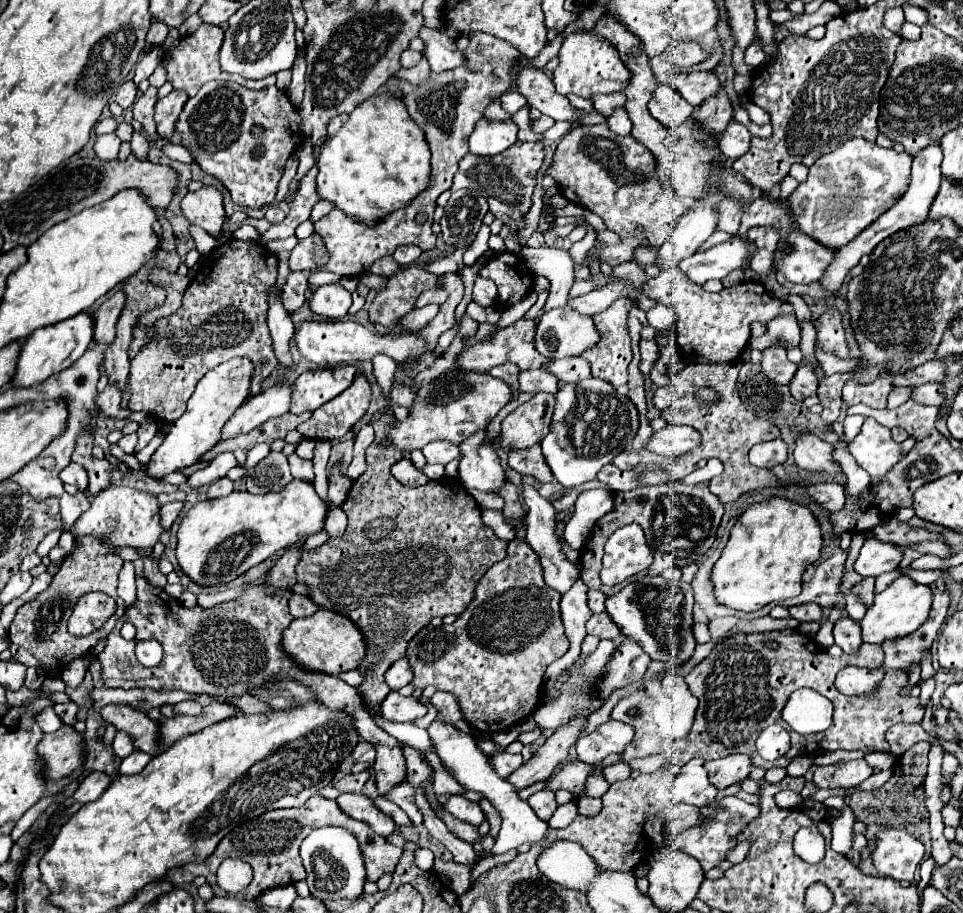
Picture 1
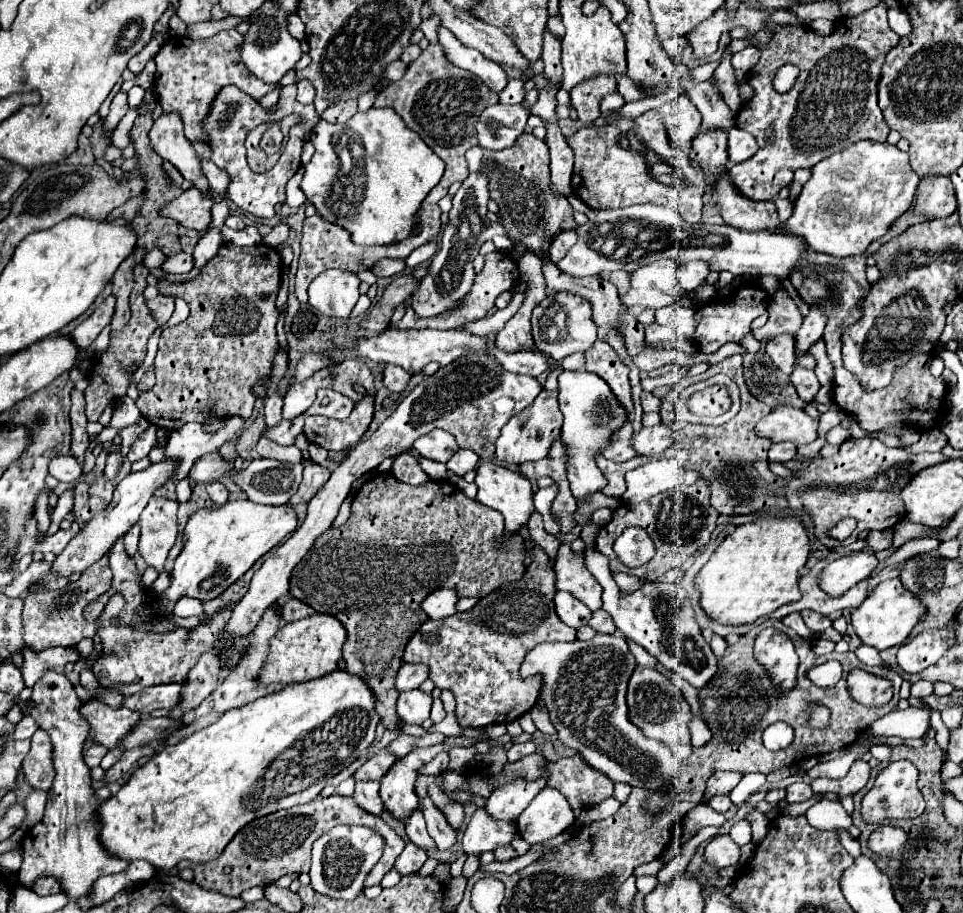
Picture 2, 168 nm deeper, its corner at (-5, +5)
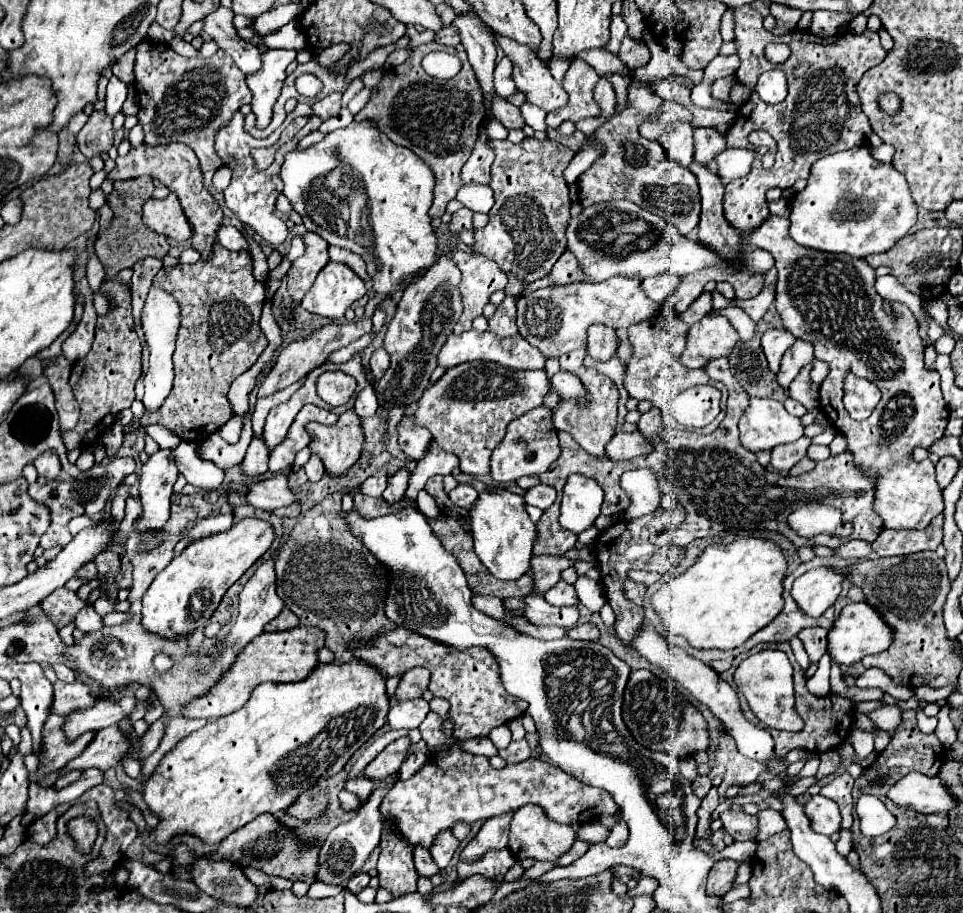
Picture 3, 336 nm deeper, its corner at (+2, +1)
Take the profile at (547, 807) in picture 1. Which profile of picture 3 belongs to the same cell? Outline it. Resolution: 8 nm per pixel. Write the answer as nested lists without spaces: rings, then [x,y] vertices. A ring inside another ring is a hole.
[[[524,805],[520,807],[510,823],[510,843],[508,849],[512,851],[512,855],[516,859],[524,859],[524,857],[532,857],[536,861],[556,861],[560,855],[564,855],[572,843],[574,843],[574,829],[570,825],[562,825],[562,823],[552,823],[552,819],[548,819],[544,815],[544,811],[540,811],[540,807],[532,807],[532,805]]]

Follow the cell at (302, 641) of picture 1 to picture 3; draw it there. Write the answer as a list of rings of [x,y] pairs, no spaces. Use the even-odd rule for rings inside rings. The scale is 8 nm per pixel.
[[[304,625],[286,629],[286,631],[262,633],[260,637],[256,637],[244,647],[240,657],[232,665],[232,669],[220,679],[220,683],[206,697],[200,697],[188,703],[188,707],[184,709],[184,715],[204,717],[204,719],[224,717],[244,707],[250,697],[250,691],[258,687],[260,683],[266,683],[266,681],[292,683],[292,681],[306,679],[318,667],[318,651],[324,647],[324,639],[326,639],[324,631],[320,631],[318,627],[304,627]]]

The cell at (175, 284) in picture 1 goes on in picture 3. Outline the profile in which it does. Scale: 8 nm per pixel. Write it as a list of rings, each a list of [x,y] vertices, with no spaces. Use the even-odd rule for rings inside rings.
[[[108,279],[102,283],[100,289],[116,301],[116,309],[108,311],[108,315],[104,317],[98,317],[96,339],[92,343],[90,353],[84,359],[76,361],[72,367],[70,385],[76,401],[80,403],[80,423],[74,431],[62,435],[68,451],[100,437],[104,429],[114,423],[116,415],[122,409],[130,407],[130,403],[134,401],[134,383],[142,373],[142,347],[134,331],[134,319],[130,313],[130,285],[116,279]]]

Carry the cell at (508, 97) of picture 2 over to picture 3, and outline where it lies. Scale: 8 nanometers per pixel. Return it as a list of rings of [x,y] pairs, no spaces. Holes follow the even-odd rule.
[[[504,57],[494,71],[494,87],[496,93],[502,97],[510,97],[516,91],[516,83],[512,77],[512,61],[508,61],[508,57]]]

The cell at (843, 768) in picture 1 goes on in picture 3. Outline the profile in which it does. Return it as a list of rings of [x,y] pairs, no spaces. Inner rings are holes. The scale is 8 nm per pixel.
[[[840,773],[820,789],[820,795],[838,803],[840,815],[842,815],[842,827],[852,825],[852,807],[854,807],[852,785],[854,785],[854,777],[850,773]]]

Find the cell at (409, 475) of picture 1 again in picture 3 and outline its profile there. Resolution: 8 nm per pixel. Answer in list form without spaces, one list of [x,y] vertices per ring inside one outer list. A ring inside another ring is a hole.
[[[398,469],[394,475],[388,477],[388,487],[384,491],[384,499],[388,503],[396,503],[404,497],[406,493],[406,487],[408,487],[408,479],[410,479],[410,473],[406,469]]]

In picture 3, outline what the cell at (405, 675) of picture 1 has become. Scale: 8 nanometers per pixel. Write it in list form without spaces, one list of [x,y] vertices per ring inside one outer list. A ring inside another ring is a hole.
[[[416,667],[416,669],[406,671],[400,677],[400,683],[398,683],[398,689],[396,689],[396,699],[404,701],[404,699],[422,697],[422,693],[428,687],[428,681],[430,681],[430,673],[424,667]]]

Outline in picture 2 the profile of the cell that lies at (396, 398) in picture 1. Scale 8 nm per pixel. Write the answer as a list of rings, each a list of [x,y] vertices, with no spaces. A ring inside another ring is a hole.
[[[385,365],[385,369],[383,369],[383,383],[393,393],[401,393],[407,387],[409,379],[411,379],[411,375],[407,371],[403,371],[403,367]]]

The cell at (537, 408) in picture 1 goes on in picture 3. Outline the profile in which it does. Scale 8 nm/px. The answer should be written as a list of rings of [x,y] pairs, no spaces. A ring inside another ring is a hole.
[[[540,405],[524,413],[522,417],[514,419],[508,425],[504,439],[500,441],[496,451],[492,451],[492,473],[490,475],[494,481],[506,483],[506,481],[516,481],[522,475],[538,475],[546,471],[552,461],[558,459],[560,447],[558,447],[558,435],[556,435],[552,415],[554,411],[550,407]]]

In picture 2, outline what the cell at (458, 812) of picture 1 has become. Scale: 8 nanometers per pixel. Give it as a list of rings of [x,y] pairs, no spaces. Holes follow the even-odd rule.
[[[477,809],[463,835],[465,855],[481,857],[483,853],[493,853],[497,847],[511,845],[513,831],[509,823],[495,823],[485,809]]]

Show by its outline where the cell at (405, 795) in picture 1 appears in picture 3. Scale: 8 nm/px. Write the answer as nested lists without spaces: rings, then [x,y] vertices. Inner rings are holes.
[[[442,831],[440,835],[436,835],[436,843],[432,843],[430,853],[440,869],[444,869],[450,863],[456,847],[458,847],[458,841],[452,835],[452,831]]]

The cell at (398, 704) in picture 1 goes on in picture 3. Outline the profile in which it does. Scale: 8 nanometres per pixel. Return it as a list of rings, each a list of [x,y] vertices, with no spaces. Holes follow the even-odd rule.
[[[422,697],[414,699],[414,701],[412,699],[400,701],[390,709],[388,725],[392,729],[416,729],[424,721],[428,711],[430,711],[430,707]]]

